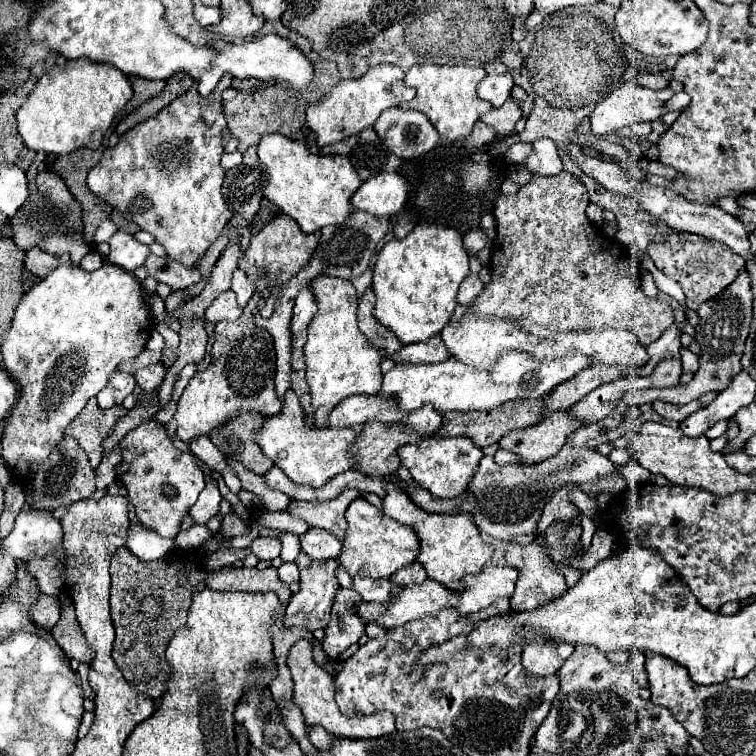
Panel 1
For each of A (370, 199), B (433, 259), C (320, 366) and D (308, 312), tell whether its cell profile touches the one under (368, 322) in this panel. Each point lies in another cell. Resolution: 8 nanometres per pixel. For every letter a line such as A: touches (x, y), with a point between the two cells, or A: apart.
A: apart
B: touches (380, 322)
C: touches (364, 334)
D: apart

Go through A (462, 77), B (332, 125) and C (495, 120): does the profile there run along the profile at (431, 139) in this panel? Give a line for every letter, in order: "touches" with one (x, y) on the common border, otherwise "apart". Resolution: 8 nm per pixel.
A: touches (428, 120)
B: touches (384, 110)
C: apart

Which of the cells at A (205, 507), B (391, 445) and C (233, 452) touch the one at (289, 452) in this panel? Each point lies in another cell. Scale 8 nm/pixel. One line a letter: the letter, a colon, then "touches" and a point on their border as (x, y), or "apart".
A: apart
B: touches (354, 453)
C: touches (260, 446)

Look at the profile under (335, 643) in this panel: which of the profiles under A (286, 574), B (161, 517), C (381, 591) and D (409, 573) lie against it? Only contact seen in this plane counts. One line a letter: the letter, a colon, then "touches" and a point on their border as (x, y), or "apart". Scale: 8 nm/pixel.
A: apart
B: apart
C: touches (357, 593)
D: apart

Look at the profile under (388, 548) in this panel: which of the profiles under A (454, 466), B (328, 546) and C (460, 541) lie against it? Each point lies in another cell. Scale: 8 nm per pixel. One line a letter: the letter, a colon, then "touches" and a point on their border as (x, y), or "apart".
A: apart
B: touches (341, 550)
C: touches (408, 526)

